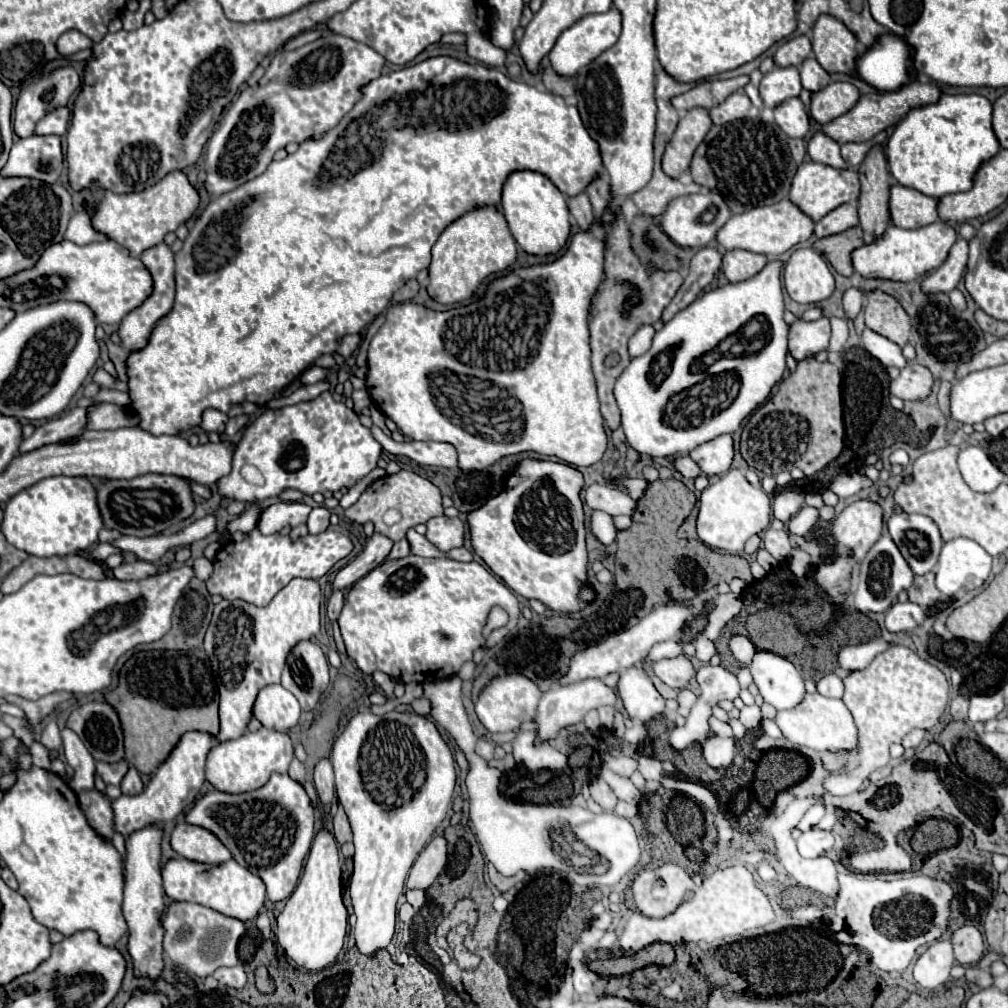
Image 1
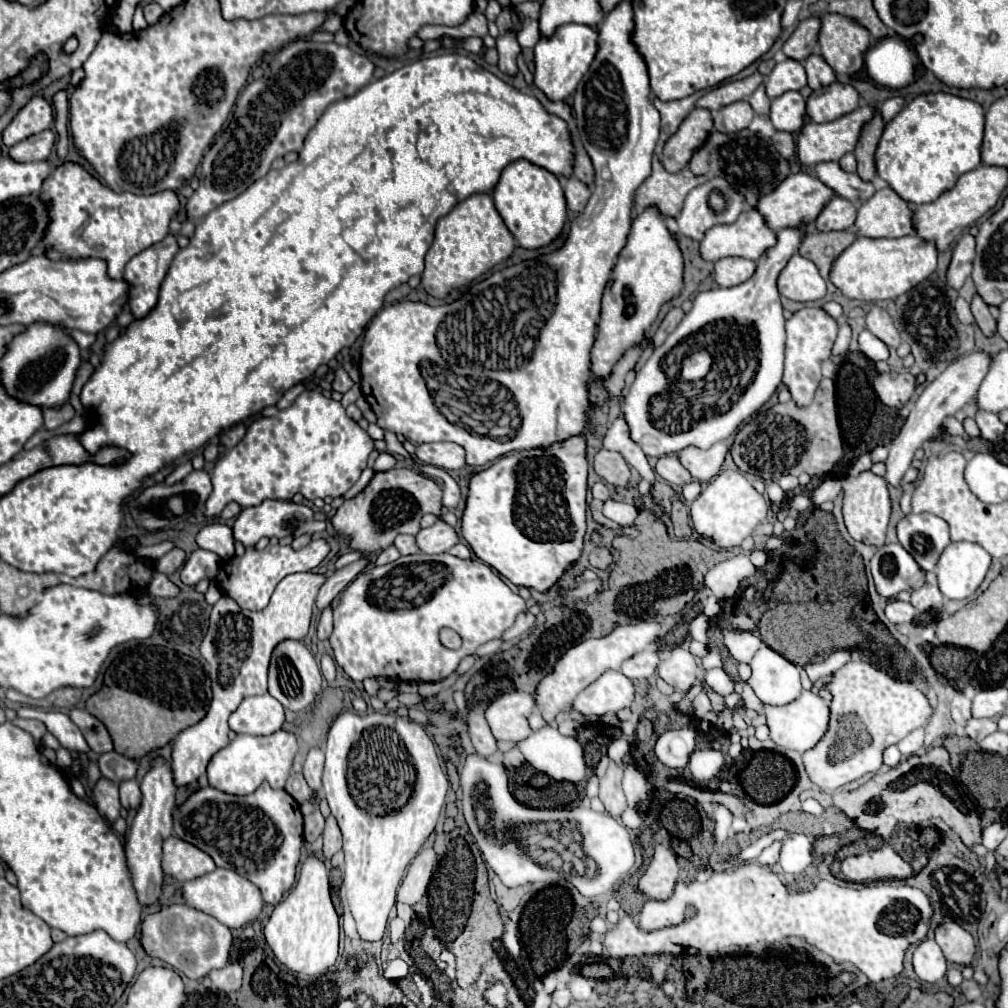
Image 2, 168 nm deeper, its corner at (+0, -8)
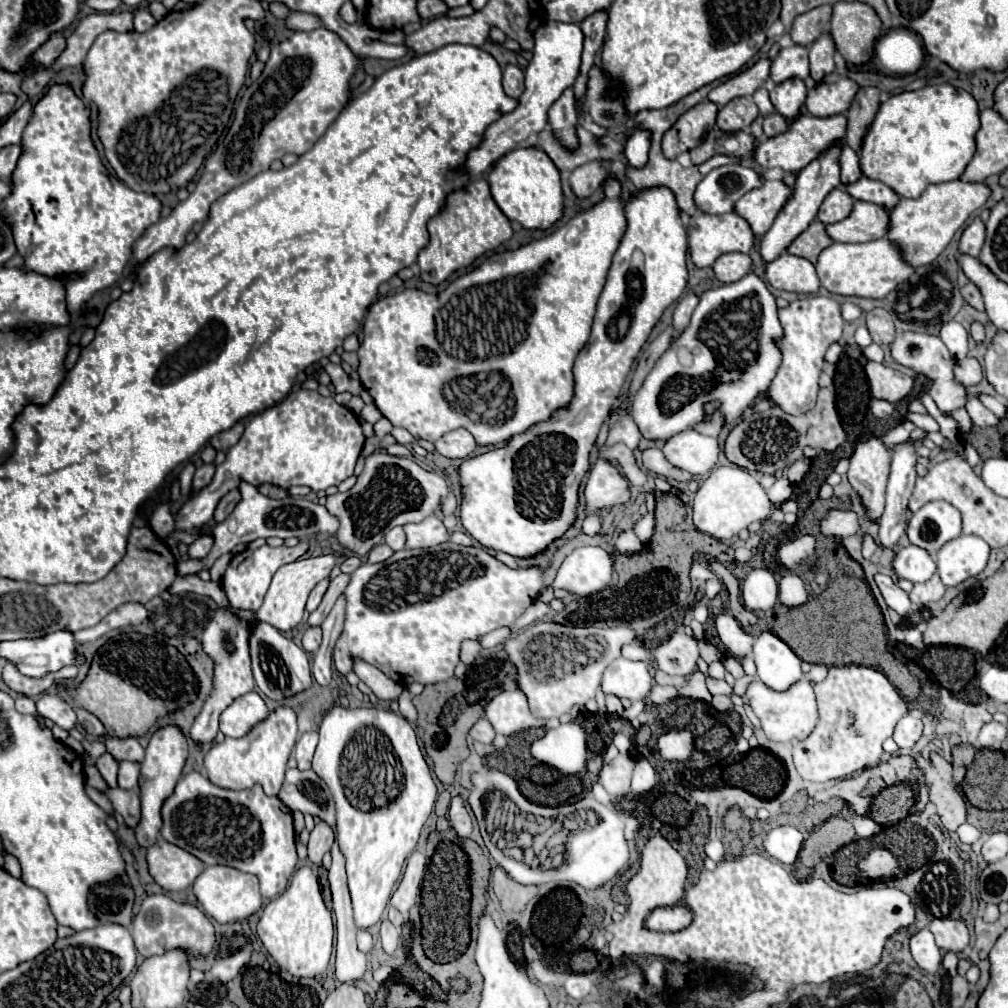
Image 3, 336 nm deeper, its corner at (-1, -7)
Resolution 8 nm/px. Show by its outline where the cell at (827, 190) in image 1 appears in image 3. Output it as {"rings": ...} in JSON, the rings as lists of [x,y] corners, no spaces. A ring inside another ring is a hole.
{"rings":[[[766,180],[756,192],[748,192],[748,196],[742,196],[734,204],[734,212],[742,216],[754,236],[764,236],[780,208],[788,202],[790,198],[790,188],[782,180]]]}

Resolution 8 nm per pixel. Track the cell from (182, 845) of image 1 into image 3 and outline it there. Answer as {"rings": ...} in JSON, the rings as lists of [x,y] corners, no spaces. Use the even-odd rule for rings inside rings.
{"rings":[[[162,836],[146,850],[146,864],[154,882],[166,892],[186,890],[204,870],[204,864],[200,864],[196,856],[176,848]]]}

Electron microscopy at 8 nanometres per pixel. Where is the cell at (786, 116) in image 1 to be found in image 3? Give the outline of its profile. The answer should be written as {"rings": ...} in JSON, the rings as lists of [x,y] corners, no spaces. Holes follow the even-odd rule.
{"rings":[[[788,78],[788,80],[780,82],[780,84],[776,84],[774,90],[770,92],[770,100],[776,106],[778,114],[782,114],[788,120],[796,118],[800,106],[806,100],[804,80],[800,80],[800,78]]]}

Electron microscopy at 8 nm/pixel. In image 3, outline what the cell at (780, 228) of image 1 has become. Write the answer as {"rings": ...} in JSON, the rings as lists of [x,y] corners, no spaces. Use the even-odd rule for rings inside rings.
{"rings":[[[698,212],[698,214],[690,216],[686,232],[688,232],[690,256],[692,256],[692,262],[696,264],[696,268],[712,266],[718,256],[728,254],[728,252],[744,252],[746,254],[754,244],[754,234],[752,234],[748,222],[734,212],[728,212],[728,214],[702,214],[702,212]]]}

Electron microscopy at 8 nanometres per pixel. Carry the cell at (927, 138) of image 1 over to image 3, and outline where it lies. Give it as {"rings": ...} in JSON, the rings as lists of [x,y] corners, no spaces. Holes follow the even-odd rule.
{"rings":[[[934,84],[888,96],[862,140],[862,174],[884,182],[902,198],[918,198],[930,184],[960,178],[974,156],[974,134],[978,128],[976,100],[952,84]]]}

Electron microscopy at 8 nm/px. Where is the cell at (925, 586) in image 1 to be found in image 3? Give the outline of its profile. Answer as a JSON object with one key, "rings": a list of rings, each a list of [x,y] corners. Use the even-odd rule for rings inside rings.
{"rings":[[[934,574],[928,582],[914,584],[914,588],[910,592],[910,600],[914,604],[926,604],[926,602],[932,602],[932,600],[940,600],[944,596],[944,590],[946,590],[946,586],[942,584],[940,576]]]}

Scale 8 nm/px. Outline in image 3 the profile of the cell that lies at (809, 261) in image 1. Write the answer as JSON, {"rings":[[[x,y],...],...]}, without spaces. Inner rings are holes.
{"rings":[[[784,252],[776,260],[766,262],[764,268],[766,282],[772,284],[776,290],[816,294],[820,288],[814,264],[808,262],[806,258]]]}

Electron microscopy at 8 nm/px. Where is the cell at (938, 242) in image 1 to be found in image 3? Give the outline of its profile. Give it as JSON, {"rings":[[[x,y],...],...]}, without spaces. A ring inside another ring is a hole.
{"rings":[[[872,240],[864,244],[830,244],[824,248],[816,262],[816,274],[820,284],[832,292],[842,296],[862,296],[862,298],[884,298],[892,288],[912,276],[914,268],[904,262],[900,250],[888,240]]]}

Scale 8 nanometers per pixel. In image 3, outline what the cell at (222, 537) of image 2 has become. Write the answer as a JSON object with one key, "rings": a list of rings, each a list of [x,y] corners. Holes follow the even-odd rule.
{"rings":[[[202,536],[202,538],[198,538],[190,546],[188,554],[190,554],[190,558],[206,558],[208,552],[210,552],[210,548],[212,548],[212,538],[210,536]]]}

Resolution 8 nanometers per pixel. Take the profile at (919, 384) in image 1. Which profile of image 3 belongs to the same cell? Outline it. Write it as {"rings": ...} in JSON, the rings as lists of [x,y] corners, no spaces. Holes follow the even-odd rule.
{"rings":[[[878,362],[866,364],[866,376],[870,384],[870,392],[874,398],[898,402],[912,390],[912,378],[904,372],[898,372],[894,368],[888,368]]]}

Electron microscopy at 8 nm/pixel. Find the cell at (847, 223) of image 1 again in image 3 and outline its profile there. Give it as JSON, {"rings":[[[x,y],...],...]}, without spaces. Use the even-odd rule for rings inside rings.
{"rings":[[[834,188],[822,202],[820,212],[818,212],[818,220],[824,224],[832,224],[832,222],[840,222],[844,218],[848,218],[850,210],[854,206],[854,200],[848,192],[842,192],[842,188]]]}

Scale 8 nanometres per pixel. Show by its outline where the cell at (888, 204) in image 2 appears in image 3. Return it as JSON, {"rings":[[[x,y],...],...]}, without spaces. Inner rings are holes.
{"rings":[[[856,200],[848,218],[826,224],[826,234],[834,242],[870,242],[886,236],[888,212],[872,202]]]}

